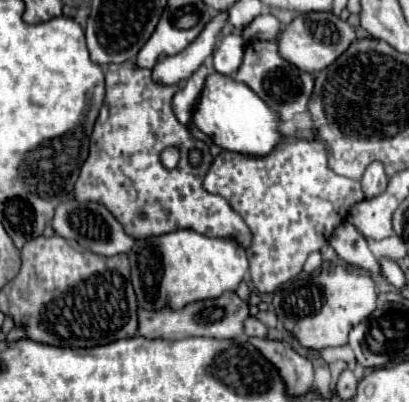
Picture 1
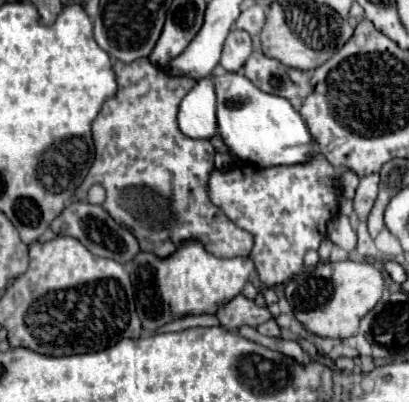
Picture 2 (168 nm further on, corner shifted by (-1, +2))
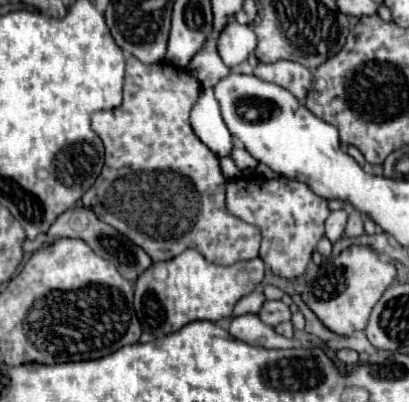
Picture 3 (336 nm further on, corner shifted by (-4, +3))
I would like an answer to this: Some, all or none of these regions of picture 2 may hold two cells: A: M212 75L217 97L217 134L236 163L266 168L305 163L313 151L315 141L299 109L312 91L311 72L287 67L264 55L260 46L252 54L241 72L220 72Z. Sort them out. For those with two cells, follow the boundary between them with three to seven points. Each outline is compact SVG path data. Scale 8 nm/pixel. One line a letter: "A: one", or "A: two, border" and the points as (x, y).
A: two, border (242, 71), (259, 88), (265, 92), (283, 96), (298, 111)

